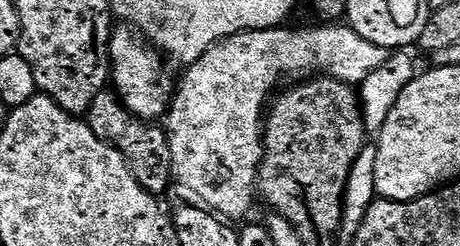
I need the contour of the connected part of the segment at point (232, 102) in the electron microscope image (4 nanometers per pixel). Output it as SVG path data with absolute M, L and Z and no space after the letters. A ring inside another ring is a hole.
M320 23L317 29L288 28L289 27L277 27L275 29L255 29L250 32L240 32L238 35L228 36L226 39L210 48L206 51L205 55L193 63L193 65L187 66L185 73L188 74L185 75L184 82L182 82L181 85L179 82L178 88L174 93L172 104L166 114L166 122L168 121L168 125L166 124L166 132L168 134L168 142L170 143L170 155L174 155L173 178L175 178L179 184L181 181L186 188L193 189L193 191L196 192L197 198L195 197L195 200L197 202L203 203L211 212L232 223L237 223L236 221L240 220L240 222L243 222L245 220L243 217L251 211L252 204L258 201L260 166L264 160L266 110L269 108L270 102L273 100L277 90L287 86L289 83L295 82L297 79L307 78L309 75L333 77L347 85L359 87L369 75L374 71L378 71L378 67L382 67L382 63L386 63L390 56L389 49L386 47L378 47L378 43L370 43L370 39L362 39L362 35L358 35L358 31L354 31L347 23Z

